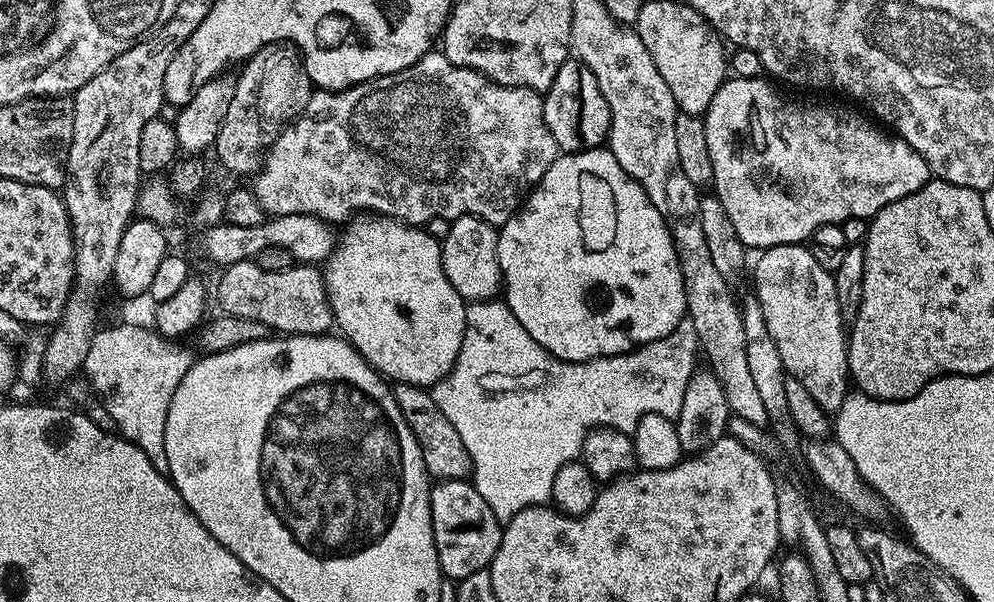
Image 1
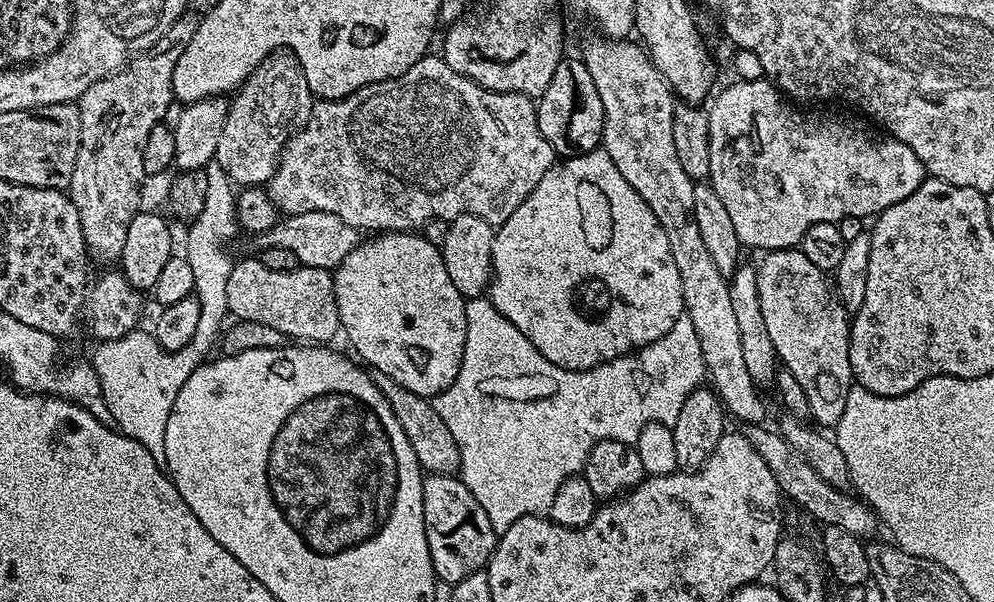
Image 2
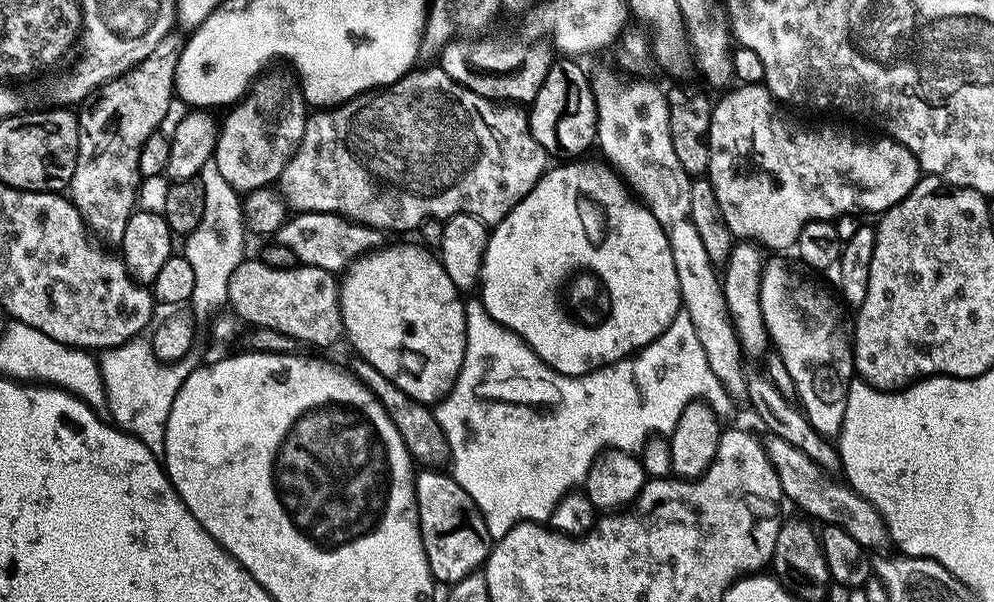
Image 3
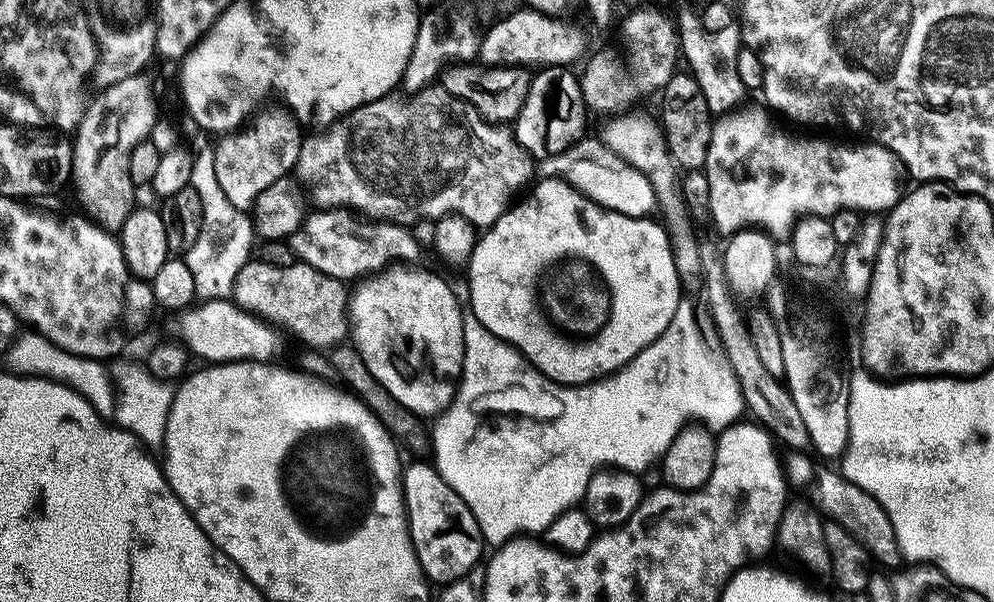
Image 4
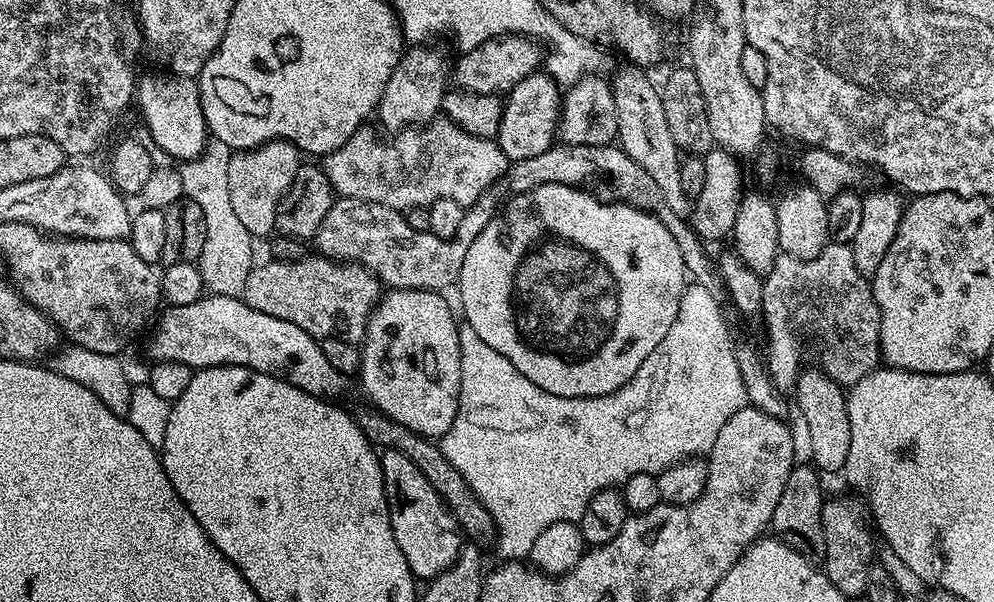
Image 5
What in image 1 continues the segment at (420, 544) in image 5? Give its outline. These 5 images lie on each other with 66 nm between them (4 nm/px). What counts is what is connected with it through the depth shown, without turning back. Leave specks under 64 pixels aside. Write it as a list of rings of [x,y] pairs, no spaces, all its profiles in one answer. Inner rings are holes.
[[[440,480],[431,489],[432,529],[438,550],[441,573],[449,581],[459,582],[470,574],[485,571],[491,565],[494,554],[502,542],[502,522],[486,506],[486,498],[478,494],[475,483],[468,480]]]

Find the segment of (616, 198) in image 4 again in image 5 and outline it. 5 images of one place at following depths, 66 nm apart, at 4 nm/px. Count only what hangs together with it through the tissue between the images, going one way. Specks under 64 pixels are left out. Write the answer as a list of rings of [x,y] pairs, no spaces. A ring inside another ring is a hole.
[[[615,143],[603,144],[602,146],[553,144],[543,151],[542,154],[515,161],[509,167],[508,183],[510,182],[513,193],[523,194],[542,185],[582,186],[590,178],[598,174],[604,174],[616,181],[614,186],[621,195],[619,196],[621,199],[635,204],[644,211],[657,215],[663,225],[670,230],[675,240],[678,238],[678,234],[690,234],[694,231],[685,219],[676,216],[662,202],[662,194],[658,186],[656,186],[654,179]]]

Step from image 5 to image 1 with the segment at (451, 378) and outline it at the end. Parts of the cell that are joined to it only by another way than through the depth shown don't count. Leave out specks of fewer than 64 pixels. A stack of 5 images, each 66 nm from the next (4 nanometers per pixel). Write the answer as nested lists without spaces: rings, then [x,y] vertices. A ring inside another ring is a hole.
[[[368,214],[363,218],[353,219],[348,226],[349,228],[344,233],[339,233],[335,247],[322,268],[335,327],[341,328],[339,331],[342,333],[343,339],[352,344],[358,350],[358,354],[362,354],[364,361],[371,368],[375,368],[381,376],[396,384],[413,384],[419,388],[431,389],[432,385],[450,374],[450,370],[458,358],[458,350],[462,350],[462,338],[466,330],[466,301],[460,297],[458,290],[454,290],[454,286],[450,286],[450,282],[446,278],[444,267],[440,261],[441,241],[435,240],[423,227],[415,224],[403,224],[400,220],[379,214]]]

